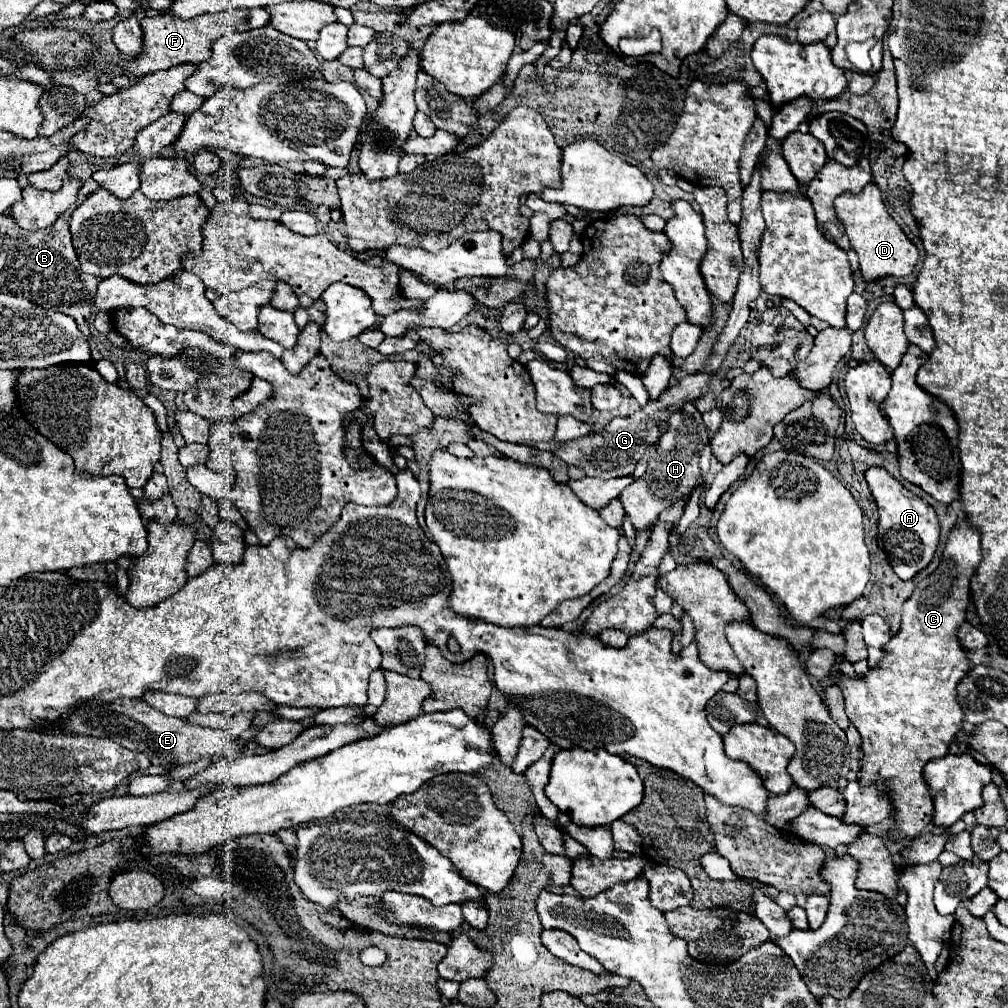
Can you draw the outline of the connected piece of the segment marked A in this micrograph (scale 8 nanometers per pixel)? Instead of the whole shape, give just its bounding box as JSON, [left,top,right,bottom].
[866,466,940,580]

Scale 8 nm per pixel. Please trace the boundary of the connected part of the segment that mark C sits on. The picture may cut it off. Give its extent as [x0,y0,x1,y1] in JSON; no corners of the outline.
[820,518,980,840]

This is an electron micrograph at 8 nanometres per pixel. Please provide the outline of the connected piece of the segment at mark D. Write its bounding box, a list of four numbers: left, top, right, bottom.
[834,182,920,280]

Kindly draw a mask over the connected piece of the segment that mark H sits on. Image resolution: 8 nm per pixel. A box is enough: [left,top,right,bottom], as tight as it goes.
[620,402,710,530]

